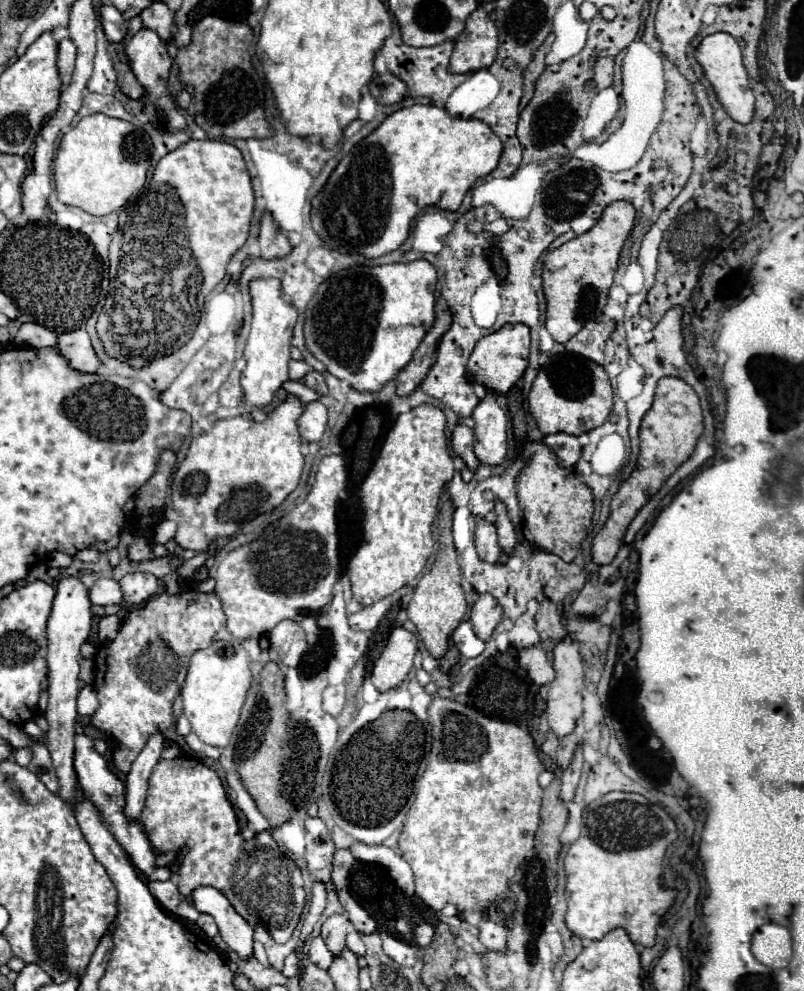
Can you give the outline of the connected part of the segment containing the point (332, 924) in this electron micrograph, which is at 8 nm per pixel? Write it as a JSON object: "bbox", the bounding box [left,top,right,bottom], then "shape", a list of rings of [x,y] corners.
{"bbox":[320,914,354,956],"shape":[[[334,914],[322,924],[322,934],[320,936],[326,942],[328,950],[334,956],[338,956],[346,948],[346,936],[348,936],[350,930],[354,930],[354,926],[346,918],[346,914]]]}

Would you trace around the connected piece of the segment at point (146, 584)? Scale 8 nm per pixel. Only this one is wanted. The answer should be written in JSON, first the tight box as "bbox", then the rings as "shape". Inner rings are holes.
{"bbox":[120,572,160,606],"shape":[[[134,572],[134,574],[126,574],[120,578],[120,590],[124,592],[124,600],[120,602],[120,606],[128,606],[128,604],[144,604],[148,598],[152,598],[160,584],[156,580],[156,576],[146,574],[146,572]]]}

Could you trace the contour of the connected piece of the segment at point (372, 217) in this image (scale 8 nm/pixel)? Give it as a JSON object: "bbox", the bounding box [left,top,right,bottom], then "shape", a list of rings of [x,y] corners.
{"bbox":[312,104,500,258],"shape":[[[434,104],[400,108],[338,162],[326,182],[326,198],[324,188],[312,198],[312,228],[328,248],[342,254],[360,254],[364,258],[384,256],[404,244],[414,216],[424,206],[428,206],[428,202],[422,202],[422,198],[418,196],[422,190],[442,190],[438,200],[430,204],[442,210],[456,212],[466,192],[478,182],[478,178],[490,174],[496,168],[500,152],[500,138],[488,128],[488,124],[480,120],[450,116],[446,108]]]}

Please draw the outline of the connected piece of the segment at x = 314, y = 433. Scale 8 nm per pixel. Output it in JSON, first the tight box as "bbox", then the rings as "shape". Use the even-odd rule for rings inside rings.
{"bbox":[298,400,328,442],"shape":[[[316,400],[304,404],[304,412],[298,418],[298,432],[306,442],[318,442],[328,426],[328,410],[326,406]]]}

